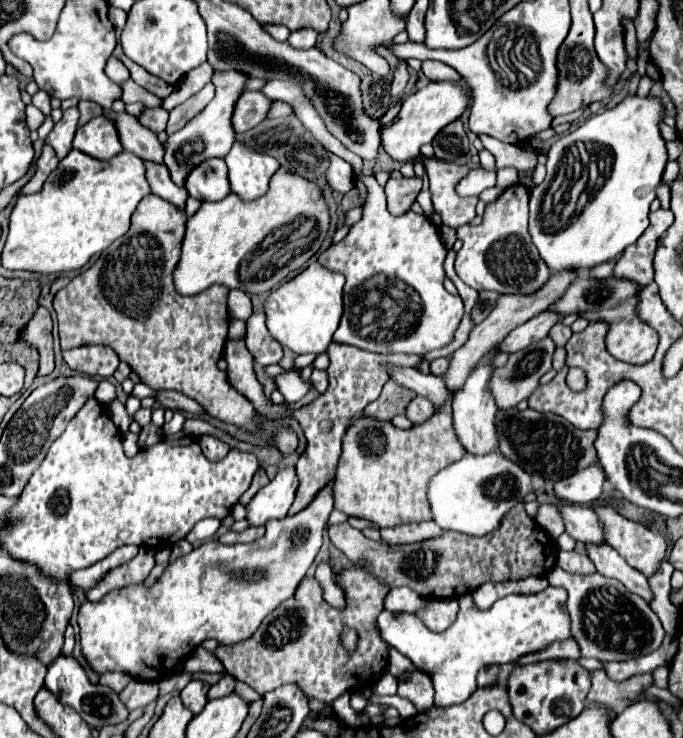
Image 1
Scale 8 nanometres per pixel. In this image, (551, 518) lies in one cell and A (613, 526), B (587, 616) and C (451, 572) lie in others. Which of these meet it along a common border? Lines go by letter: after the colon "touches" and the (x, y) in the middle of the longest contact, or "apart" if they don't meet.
A: apart
B: apart
C: touches (544, 531)

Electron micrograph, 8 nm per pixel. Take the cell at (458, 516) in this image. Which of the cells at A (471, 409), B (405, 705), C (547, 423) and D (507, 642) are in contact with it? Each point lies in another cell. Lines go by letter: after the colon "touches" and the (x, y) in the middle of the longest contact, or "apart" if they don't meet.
A: touches (481, 455)
B: apart
C: touches (513, 461)
D: apart

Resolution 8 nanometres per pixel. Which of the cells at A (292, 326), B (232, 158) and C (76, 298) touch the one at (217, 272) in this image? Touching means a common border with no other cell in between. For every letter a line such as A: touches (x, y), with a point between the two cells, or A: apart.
A: touches (287, 279)
B: touches (260, 195)
C: touches (176, 267)

